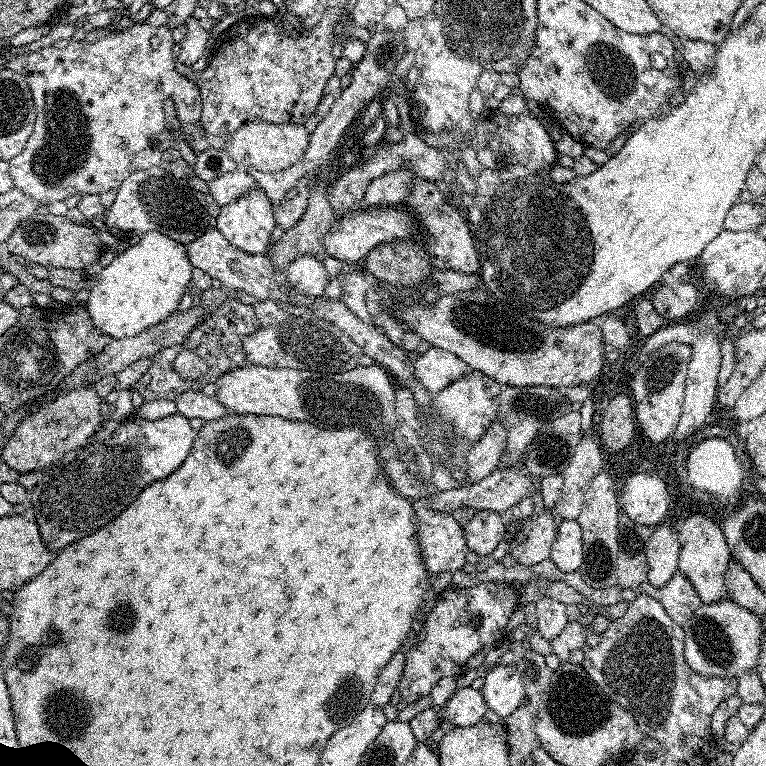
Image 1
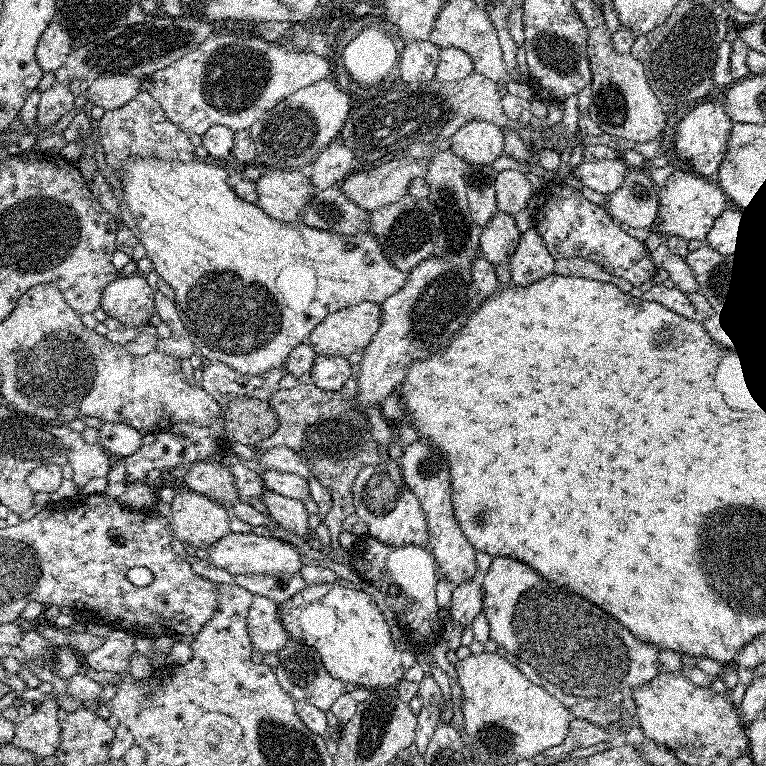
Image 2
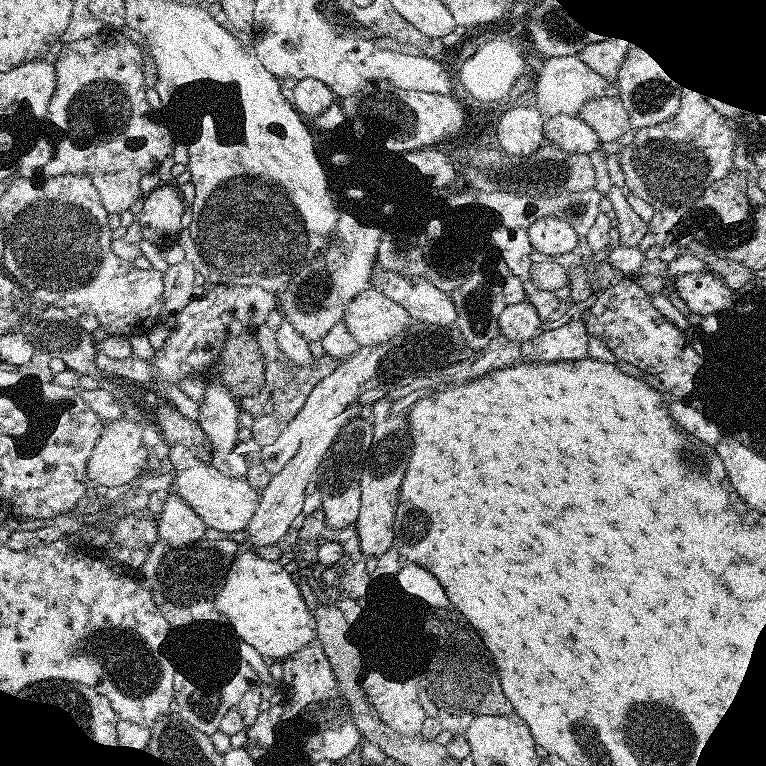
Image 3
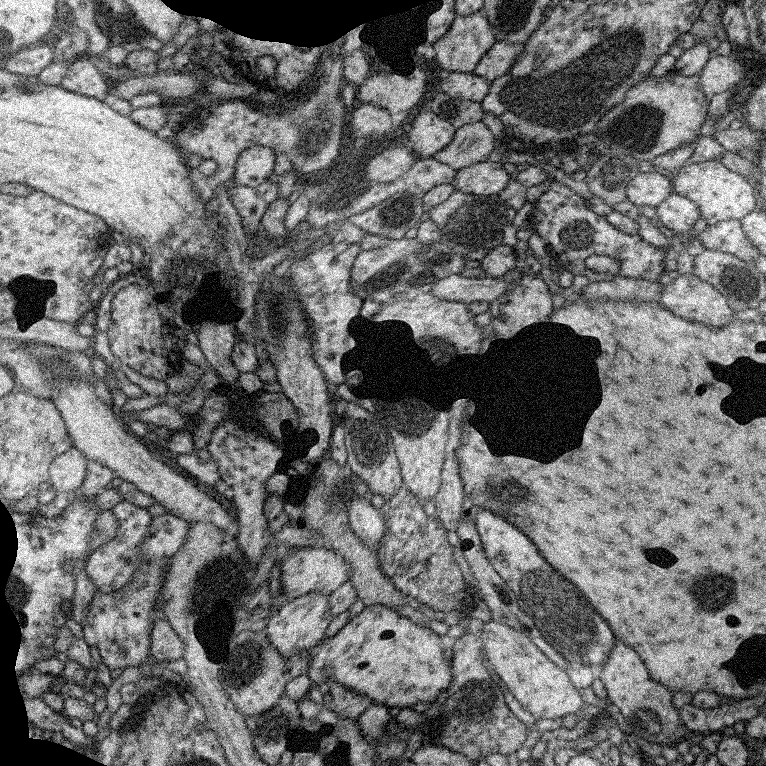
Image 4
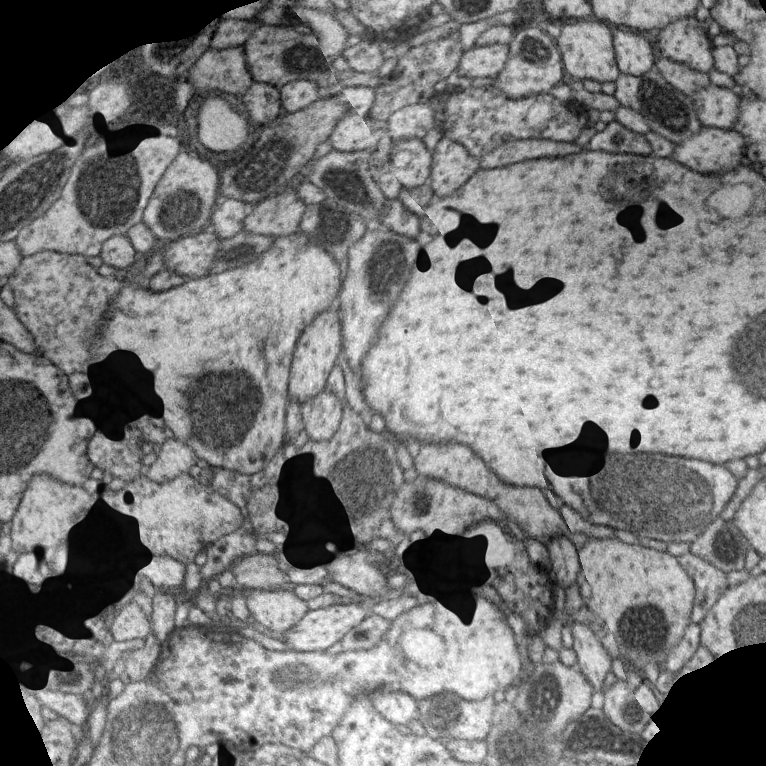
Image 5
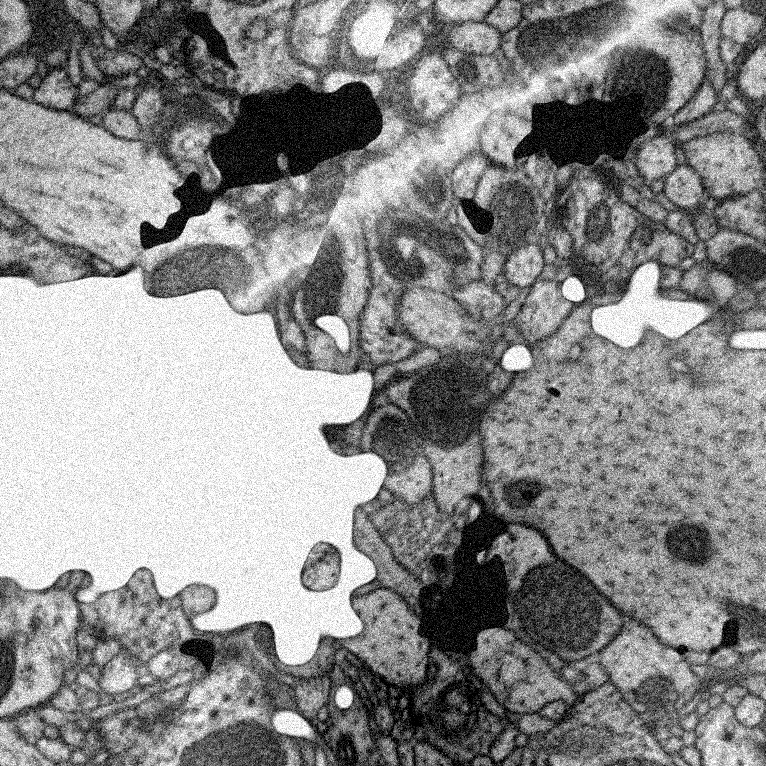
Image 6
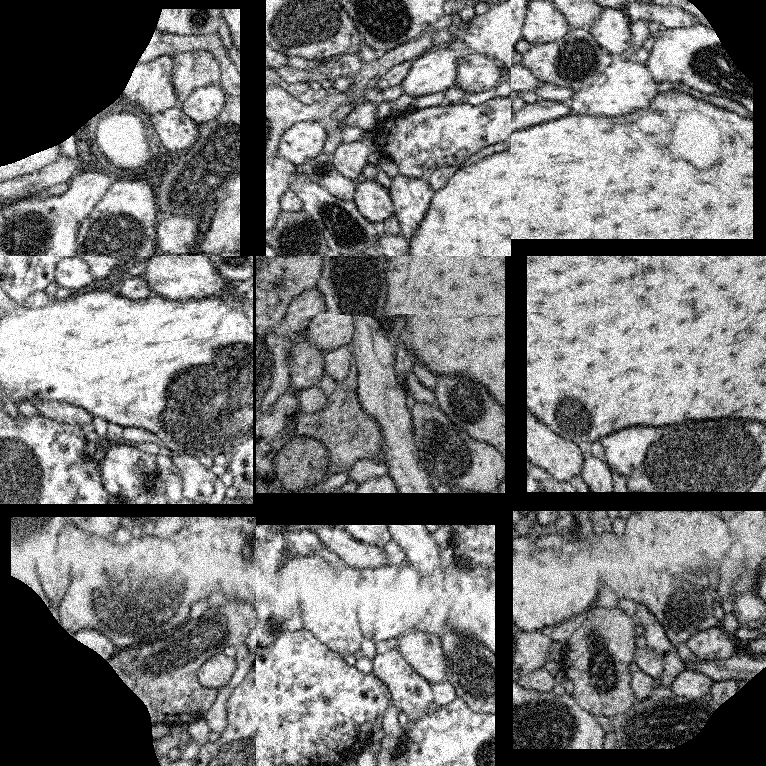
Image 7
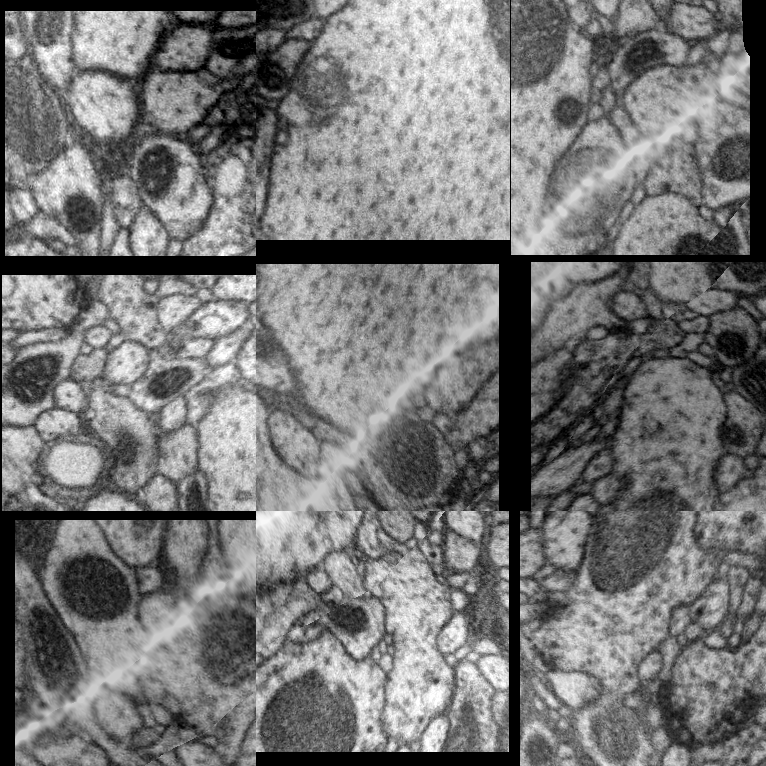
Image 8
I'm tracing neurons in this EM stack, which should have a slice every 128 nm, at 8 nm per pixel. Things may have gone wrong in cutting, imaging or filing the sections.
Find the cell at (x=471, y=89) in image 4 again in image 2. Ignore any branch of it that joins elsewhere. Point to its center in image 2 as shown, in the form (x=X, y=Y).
(x=454, y=65)

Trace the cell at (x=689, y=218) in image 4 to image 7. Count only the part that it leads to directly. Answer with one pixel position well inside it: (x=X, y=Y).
(x=477, y=73)

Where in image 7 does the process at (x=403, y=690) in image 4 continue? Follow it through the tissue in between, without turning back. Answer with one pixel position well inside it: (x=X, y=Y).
(x=536, y=584)

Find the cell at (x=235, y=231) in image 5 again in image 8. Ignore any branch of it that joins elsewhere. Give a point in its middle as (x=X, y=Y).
(x=161, y=495)

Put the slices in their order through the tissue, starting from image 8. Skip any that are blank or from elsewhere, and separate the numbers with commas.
8, 5, 2, 7, 3, 1, 6, 4

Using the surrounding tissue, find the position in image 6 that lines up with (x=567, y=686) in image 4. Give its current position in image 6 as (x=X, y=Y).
(x=553, y=676)

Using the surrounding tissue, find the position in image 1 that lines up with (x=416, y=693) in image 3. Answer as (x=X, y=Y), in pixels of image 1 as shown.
(x=49, y=458)

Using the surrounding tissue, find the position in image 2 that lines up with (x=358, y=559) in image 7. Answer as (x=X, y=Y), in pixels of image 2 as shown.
(x=273, y=507)

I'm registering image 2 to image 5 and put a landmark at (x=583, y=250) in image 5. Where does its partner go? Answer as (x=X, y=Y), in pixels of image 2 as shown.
(x=606, y=375)

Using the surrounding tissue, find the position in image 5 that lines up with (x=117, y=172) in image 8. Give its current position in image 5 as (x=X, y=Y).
(x=515, y=22)

